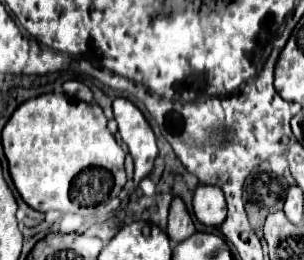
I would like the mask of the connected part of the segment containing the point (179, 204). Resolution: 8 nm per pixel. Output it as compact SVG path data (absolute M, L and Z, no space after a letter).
M173 198L173 202L171 202L167 234L169 234L173 244L179 244L179 242L183 242L183 240L187 240L189 236L195 234L193 218L189 216L189 212L187 212L187 208L185 208L181 198Z

